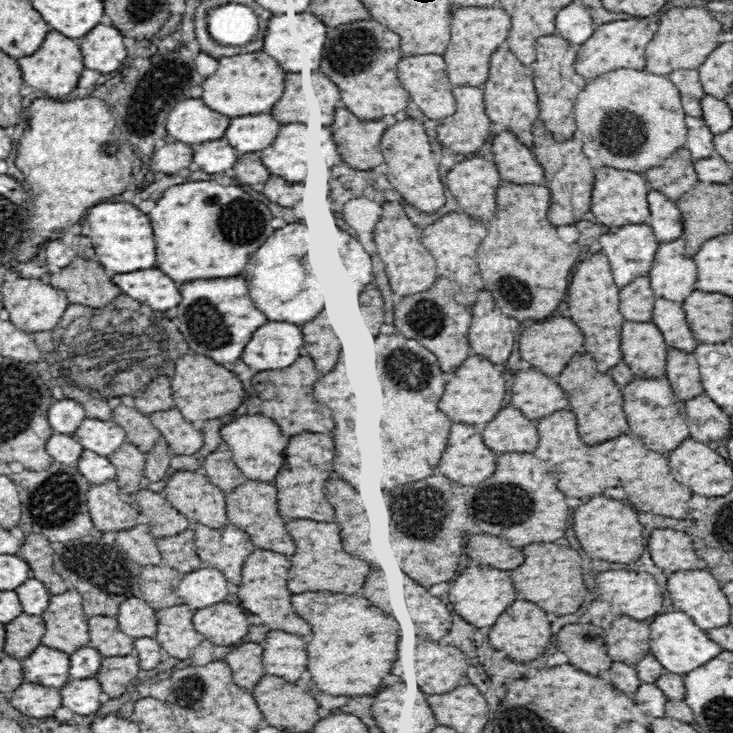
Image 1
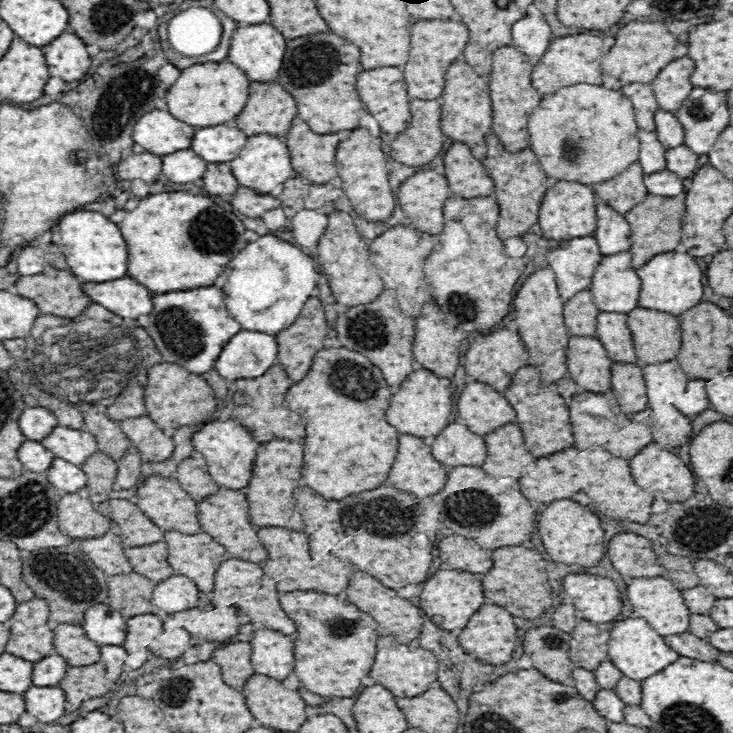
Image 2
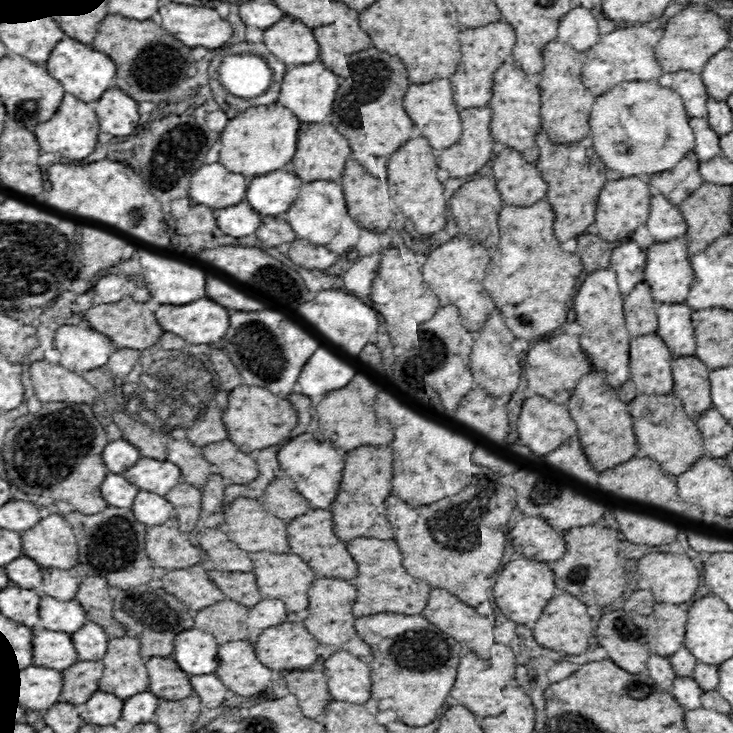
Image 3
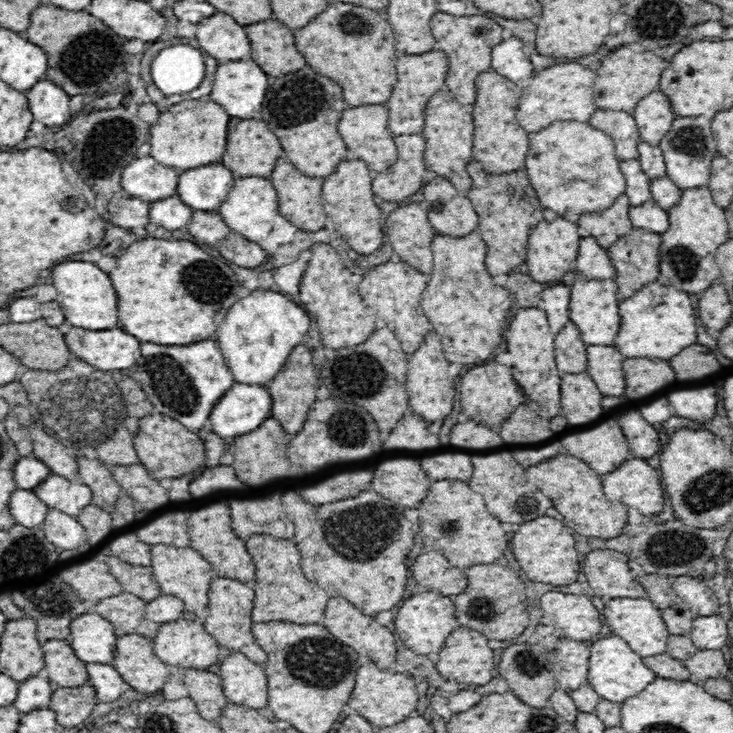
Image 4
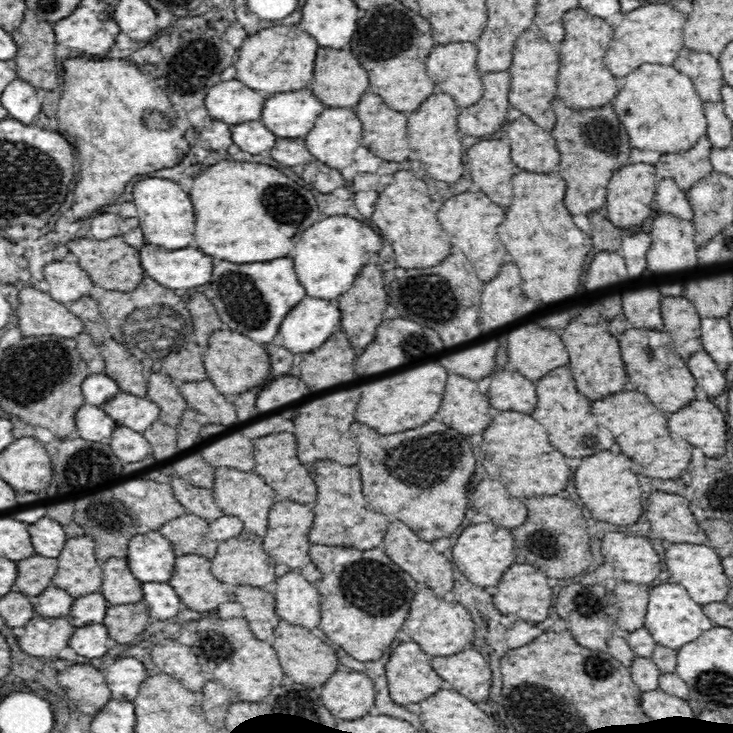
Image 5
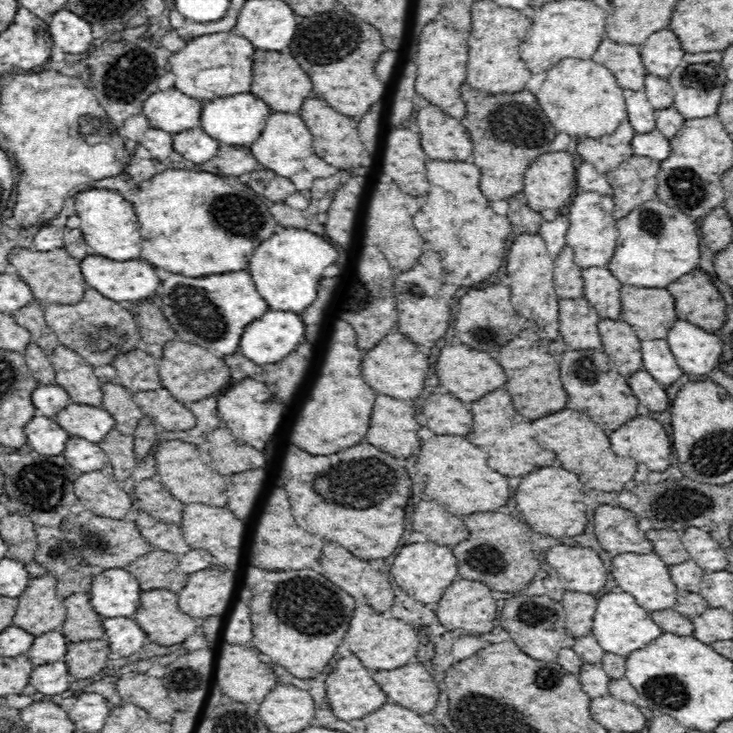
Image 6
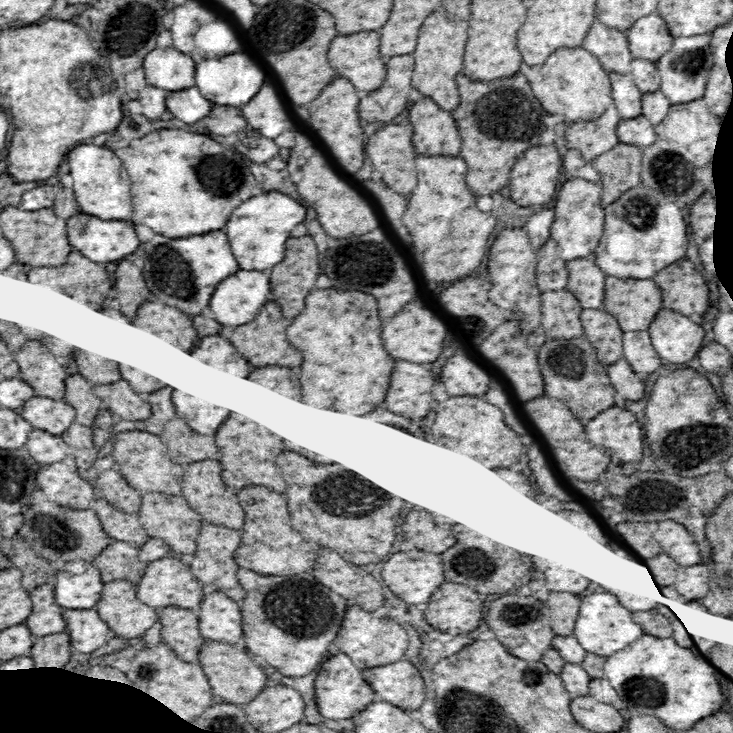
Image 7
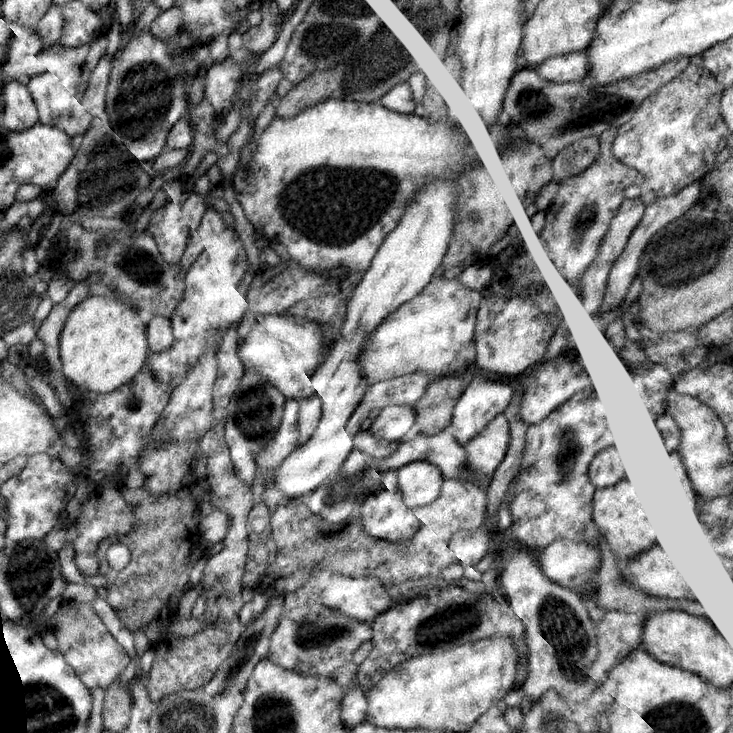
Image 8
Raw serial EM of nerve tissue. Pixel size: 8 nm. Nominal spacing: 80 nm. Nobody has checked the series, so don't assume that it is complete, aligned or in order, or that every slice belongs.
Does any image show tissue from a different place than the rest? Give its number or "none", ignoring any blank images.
8

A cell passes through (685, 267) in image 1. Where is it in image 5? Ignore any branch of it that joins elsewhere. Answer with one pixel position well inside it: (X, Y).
(672, 258)

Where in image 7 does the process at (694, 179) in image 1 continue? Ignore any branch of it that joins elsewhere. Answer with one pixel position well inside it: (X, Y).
(593, 138)

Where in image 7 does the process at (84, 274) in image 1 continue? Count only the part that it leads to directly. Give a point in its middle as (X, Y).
(40, 240)

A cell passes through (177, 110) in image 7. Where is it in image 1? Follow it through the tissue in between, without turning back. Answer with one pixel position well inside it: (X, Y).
(215, 157)

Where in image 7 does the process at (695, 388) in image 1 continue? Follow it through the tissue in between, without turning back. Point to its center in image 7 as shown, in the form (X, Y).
(601, 330)

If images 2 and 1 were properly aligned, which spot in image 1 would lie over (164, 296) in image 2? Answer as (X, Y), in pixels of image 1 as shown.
(190, 287)

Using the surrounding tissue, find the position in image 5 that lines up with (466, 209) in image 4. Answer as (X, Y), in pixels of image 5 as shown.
(550, 148)

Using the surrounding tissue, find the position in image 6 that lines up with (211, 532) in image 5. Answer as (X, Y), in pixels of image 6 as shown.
(181, 567)

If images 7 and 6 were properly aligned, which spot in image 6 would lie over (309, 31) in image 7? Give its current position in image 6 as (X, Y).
(353, 45)

